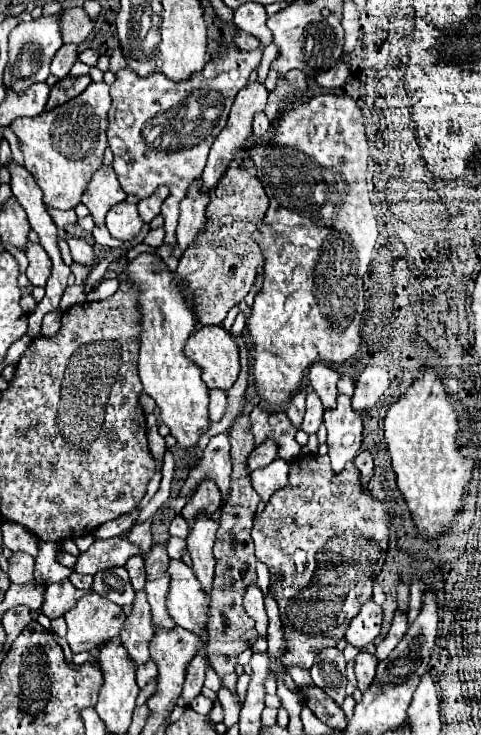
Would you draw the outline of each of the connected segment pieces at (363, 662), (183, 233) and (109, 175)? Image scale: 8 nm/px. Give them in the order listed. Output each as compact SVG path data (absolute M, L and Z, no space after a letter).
M359 652L355 658L355 676L359 682L359 690L367 690L367 686L373 682L375 678L375 666L377 666L377 658L371 656L369 652Z
M199 180L193 182L187 198L181 202L181 216L177 226L177 250L185 252L197 238L199 232L205 230L205 208L209 204L207 194L199 194Z
M101 166L87 184L87 190L83 194L83 204L89 208L89 212L95 218L95 224L105 222L105 214L113 204L119 204L125 200L125 192L119 186L119 180L115 178L115 172L111 166Z

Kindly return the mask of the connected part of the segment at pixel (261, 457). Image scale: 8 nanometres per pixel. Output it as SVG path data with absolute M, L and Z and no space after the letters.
M263 442L263 446L257 446L249 458L247 458L247 472L251 474L259 466L267 466L275 460L275 442Z

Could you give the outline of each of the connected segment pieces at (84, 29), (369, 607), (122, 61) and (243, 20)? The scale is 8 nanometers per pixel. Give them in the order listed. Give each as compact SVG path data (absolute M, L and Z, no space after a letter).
M65 8L61 12L63 14L59 14L59 28L63 42L73 42L73 44L83 42L93 30L93 20L87 18L83 8Z
M367 602L365 606L361 606L359 614L351 620L351 624L345 632L345 640L349 644L353 644L355 648L367 646L379 634L381 620L383 620L381 606L377 606L373 602Z
M119 47L111 54L109 70L113 73L118 72L120 69L127 66L126 58L123 56L123 52Z
M245 2L235 10L235 24L245 30L247 34L253 34L259 38L261 44L269 44L271 42L271 32L265 26L267 20L267 12L263 4L257 2Z

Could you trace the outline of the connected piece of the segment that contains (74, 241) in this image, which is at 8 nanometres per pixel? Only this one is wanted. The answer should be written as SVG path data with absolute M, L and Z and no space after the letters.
M67 236L67 244L71 248L71 256L73 256L75 264L81 264L81 266L93 266L95 264L93 246L89 246L83 238Z

